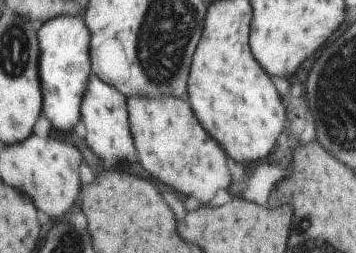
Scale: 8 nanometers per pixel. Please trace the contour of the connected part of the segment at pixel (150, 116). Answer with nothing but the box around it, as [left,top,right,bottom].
[128,96,231,205]

